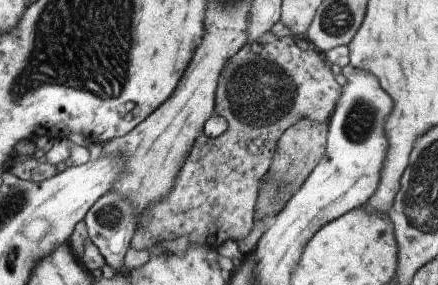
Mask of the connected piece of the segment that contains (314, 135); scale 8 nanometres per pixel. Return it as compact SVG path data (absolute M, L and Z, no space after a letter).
M301 119L283 132L276 144L268 172L260 184L254 210L253 228L243 240L238 240L239 250L245 256L253 254L256 244L263 236L266 218L276 216L280 212L284 204L296 194L316 164L319 164L319 161L325 156L327 133L328 123L312 121L311 119Z

